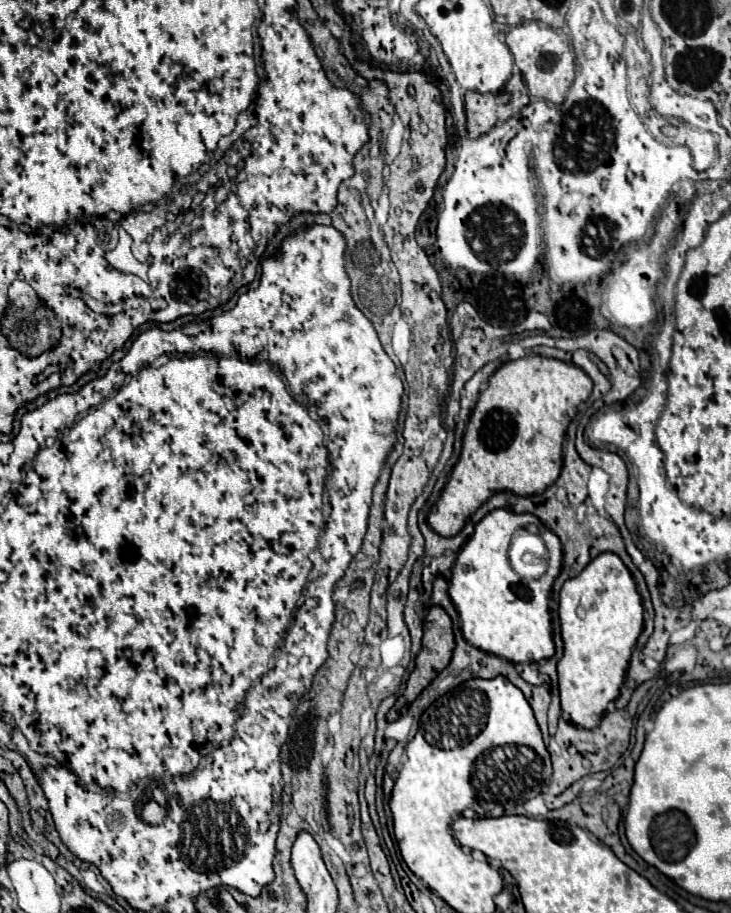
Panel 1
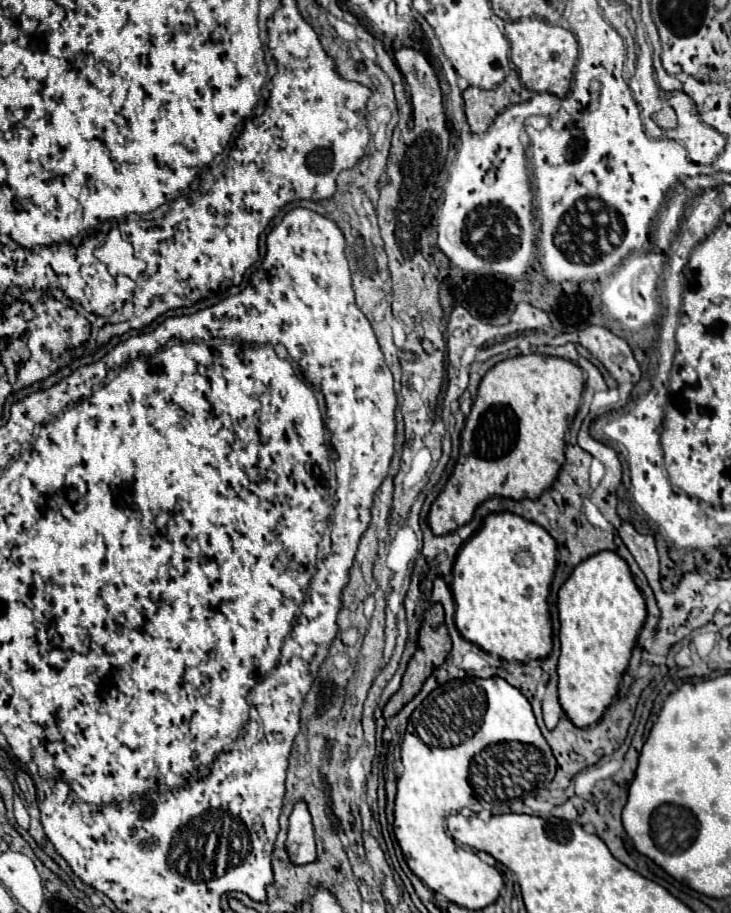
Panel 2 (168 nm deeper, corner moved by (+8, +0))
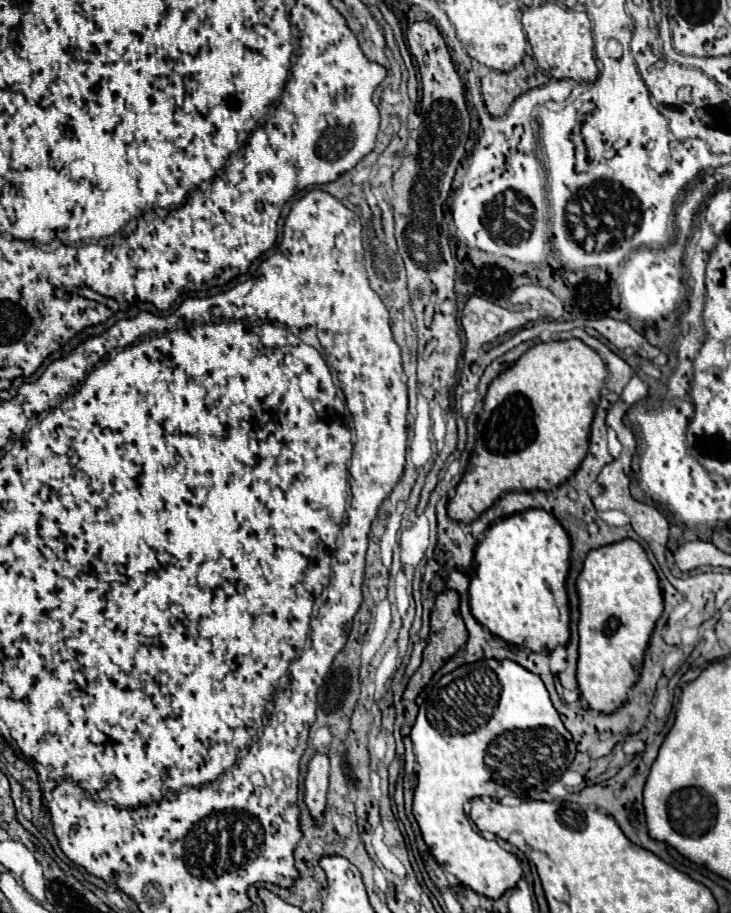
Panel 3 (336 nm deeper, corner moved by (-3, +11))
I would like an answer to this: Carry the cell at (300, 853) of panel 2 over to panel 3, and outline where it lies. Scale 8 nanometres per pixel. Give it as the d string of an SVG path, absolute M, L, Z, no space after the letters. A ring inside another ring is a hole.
M316 752L314 758L308 764L308 774L306 774L306 780L304 780L304 786L306 786L306 806L310 808L310 814L314 818L322 816L322 812L326 808L328 774L330 774L328 754Z

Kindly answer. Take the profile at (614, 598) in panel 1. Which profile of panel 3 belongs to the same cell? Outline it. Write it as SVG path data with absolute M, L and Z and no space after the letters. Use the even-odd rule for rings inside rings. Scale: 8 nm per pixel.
M622 540L616 544L608 544L604 548L592 550L586 560L584 568L576 580L578 596L580 596L580 658L578 658L578 686L586 704L604 714L612 714L620 708L626 698L628 690L638 680L638 668L644 662L644 652L656 620L662 614L662 590L658 586L658 576L636 540Z

